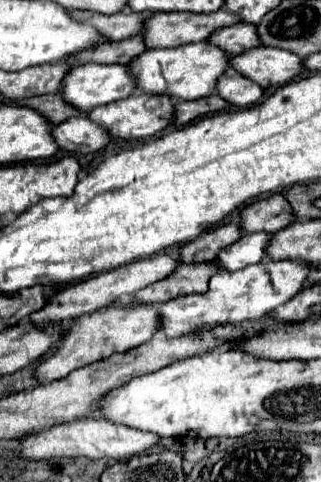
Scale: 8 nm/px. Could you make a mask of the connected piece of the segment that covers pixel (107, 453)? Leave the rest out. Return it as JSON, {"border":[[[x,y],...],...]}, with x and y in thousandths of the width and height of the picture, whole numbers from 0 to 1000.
{"border":[[[243,869],[193,882],[168,882],[156,890],[137,890],[131,898],[87,902],[69,911],[69,927],[56,940],[87,952],[156,952],[156,948],[274,948],[274,952],[361,952],[386,956],[405,948],[424,948],[436,940],[455,940],[480,923],[498,923],[498,902],[449,898],[430,890],[405,890],[386,882],[355,882],[324,869]]]}

